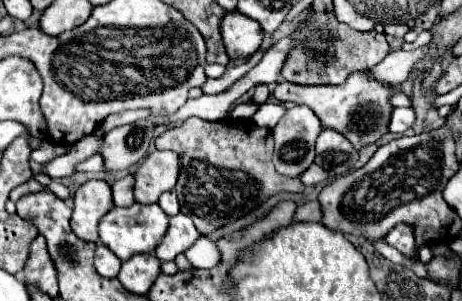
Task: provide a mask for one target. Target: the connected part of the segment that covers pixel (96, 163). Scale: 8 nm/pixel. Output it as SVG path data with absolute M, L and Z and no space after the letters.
M100 154L88 158L86 162L82 162L82 164L78 166L78 170L82 170L82 172L100 172L102 168L104 168L104 158L102 158Z

